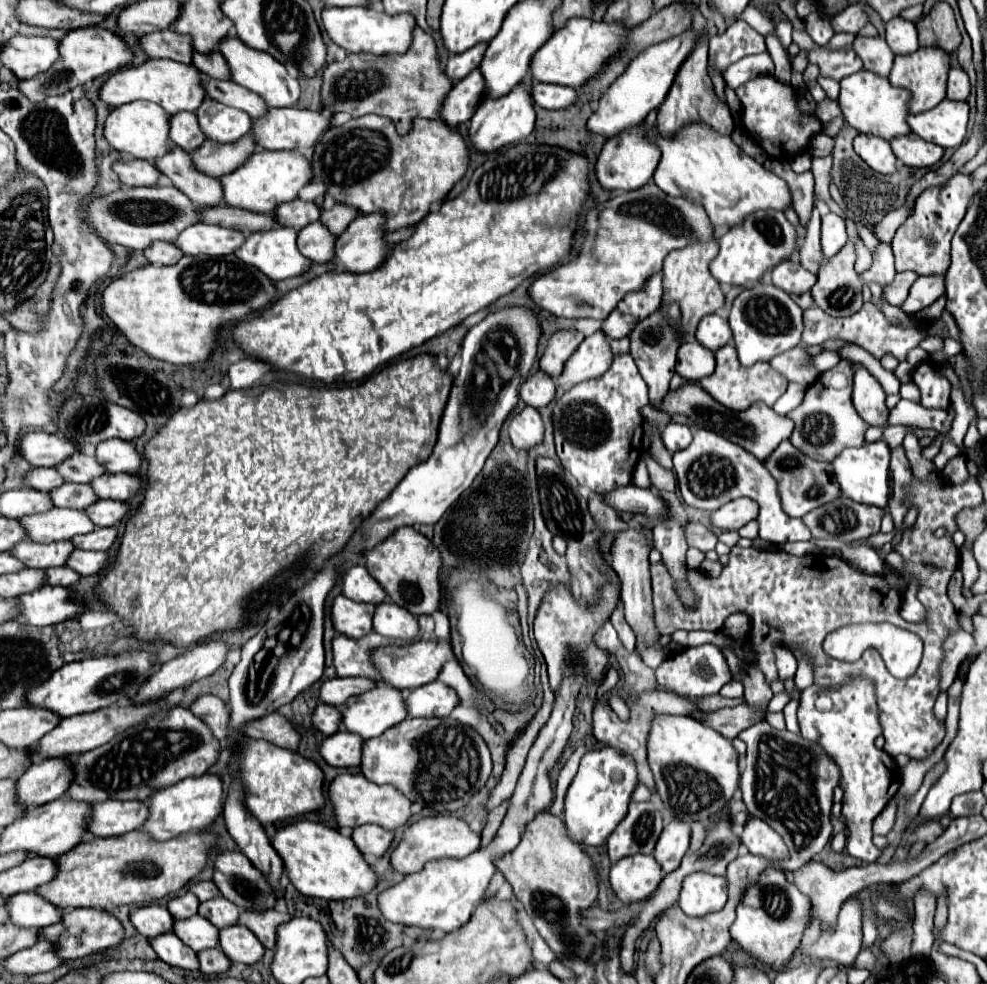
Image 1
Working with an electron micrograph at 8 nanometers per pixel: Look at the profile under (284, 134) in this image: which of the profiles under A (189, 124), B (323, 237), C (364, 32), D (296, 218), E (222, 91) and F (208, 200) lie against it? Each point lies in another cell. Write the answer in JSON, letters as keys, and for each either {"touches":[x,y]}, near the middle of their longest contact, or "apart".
{"A":"apart","B":"apart","C":"apart","D":"apart","E":{"touches":[262,115]},"F":"apart"}

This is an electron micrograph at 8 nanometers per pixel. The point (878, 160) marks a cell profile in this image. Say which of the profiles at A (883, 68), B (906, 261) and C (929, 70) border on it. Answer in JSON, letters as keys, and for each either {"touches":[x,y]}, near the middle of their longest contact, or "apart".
{"A":"apart","B":"apart","C":"apart"}

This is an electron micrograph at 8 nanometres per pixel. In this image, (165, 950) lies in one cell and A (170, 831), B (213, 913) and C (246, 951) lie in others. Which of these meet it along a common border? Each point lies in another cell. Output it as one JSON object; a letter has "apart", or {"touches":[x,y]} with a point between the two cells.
{"A":"apart","B":"apart","C":"apart"}

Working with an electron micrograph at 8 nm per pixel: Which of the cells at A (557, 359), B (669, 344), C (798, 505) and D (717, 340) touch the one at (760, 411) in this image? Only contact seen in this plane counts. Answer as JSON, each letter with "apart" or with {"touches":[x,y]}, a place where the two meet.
{"A":"apart","B":{"touches":[663,398]},"C":{"touches":[774,450]},"D":"apart"}

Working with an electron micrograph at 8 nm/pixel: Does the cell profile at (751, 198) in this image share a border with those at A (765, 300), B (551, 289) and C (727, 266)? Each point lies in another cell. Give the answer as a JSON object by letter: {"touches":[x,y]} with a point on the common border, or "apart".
{"A":"apart","B":{"touches":[686,198]},"C":{"touches":[751,214]}}

